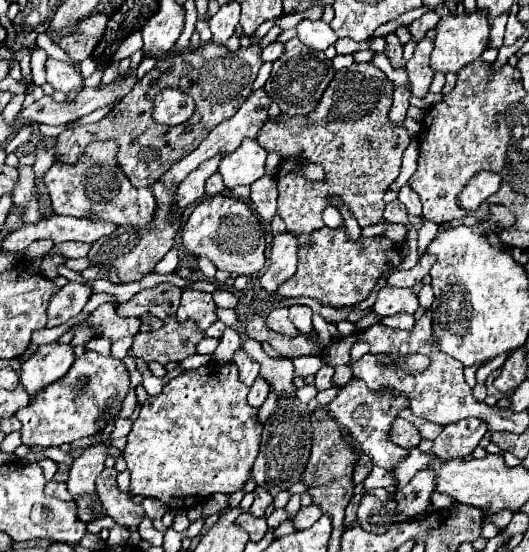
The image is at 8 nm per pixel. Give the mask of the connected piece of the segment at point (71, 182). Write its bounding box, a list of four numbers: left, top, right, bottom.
[43,143,157,227]

